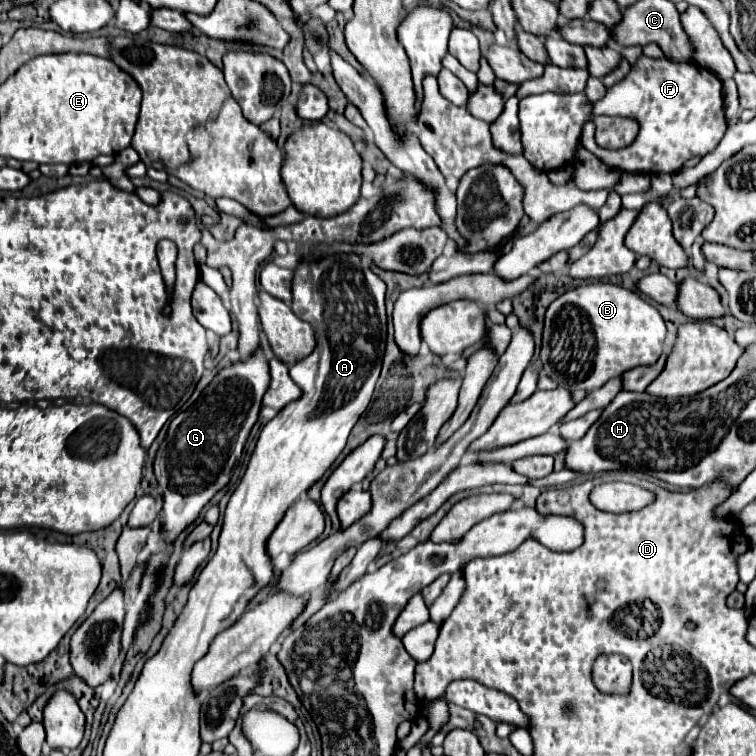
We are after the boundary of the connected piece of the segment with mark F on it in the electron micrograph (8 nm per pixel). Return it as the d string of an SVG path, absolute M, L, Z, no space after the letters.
M644 54L638 58L638 62L632 66L632 70L622 82L608 88L606 96L592 104L592 116L602 116L602 114L634 118L640 126L636 140L630 146L620 148L620 150L602 148L594 140L594 122L586 120L582 128L582 146L590 150L596 158L600 158L604 164L608 164L610 168L632 172L632 174L660 174L660 172L674 174L692 156L706 156L708 152L712 152L728 128L726 118L724 118L722 82L712 72L708 72L706 68L700 68L696 62L674 62L668 58L648 58Z

